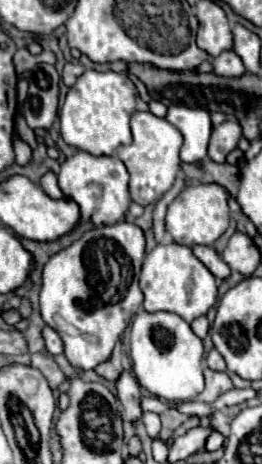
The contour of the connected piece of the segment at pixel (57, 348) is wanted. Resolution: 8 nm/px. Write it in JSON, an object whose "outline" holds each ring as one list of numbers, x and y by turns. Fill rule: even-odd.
{"outline":[[44,327,42,329,42,337,44,337,44,343,46,343,46,351,48,353,52,353,52,355,58,355,58,353,62,353,62,339,60,339,60,335,52,329,52,327]]}

